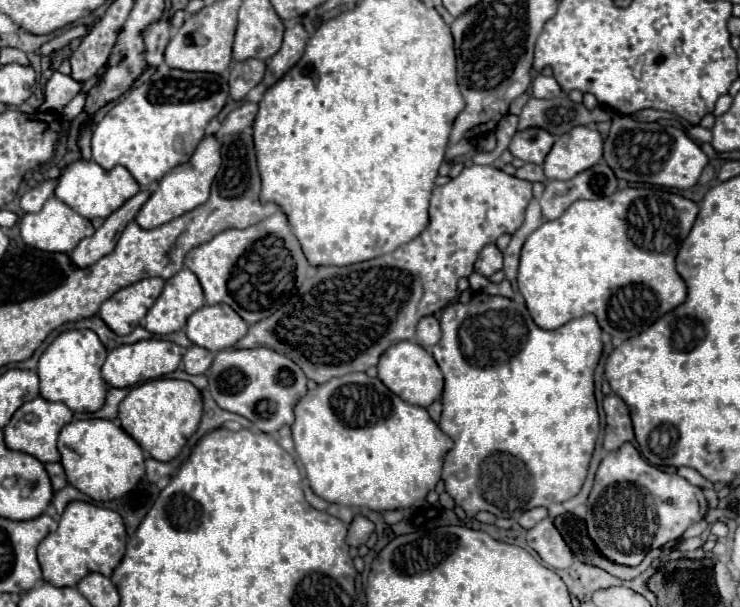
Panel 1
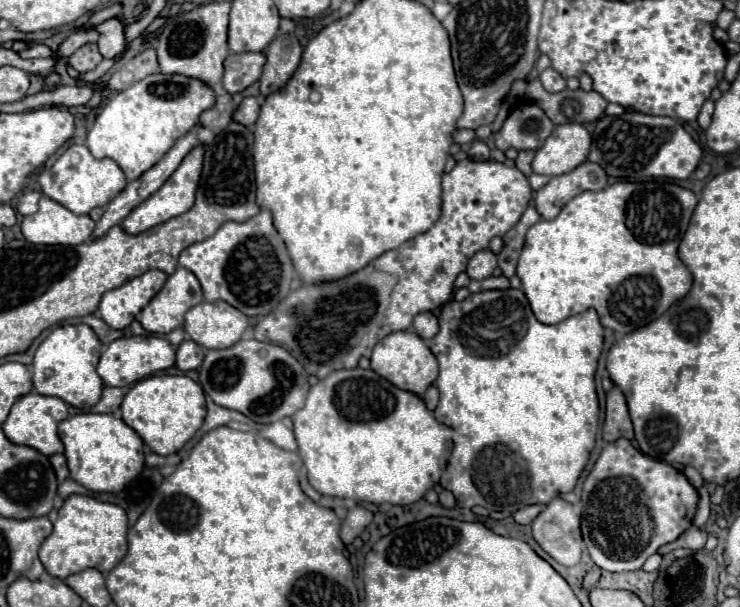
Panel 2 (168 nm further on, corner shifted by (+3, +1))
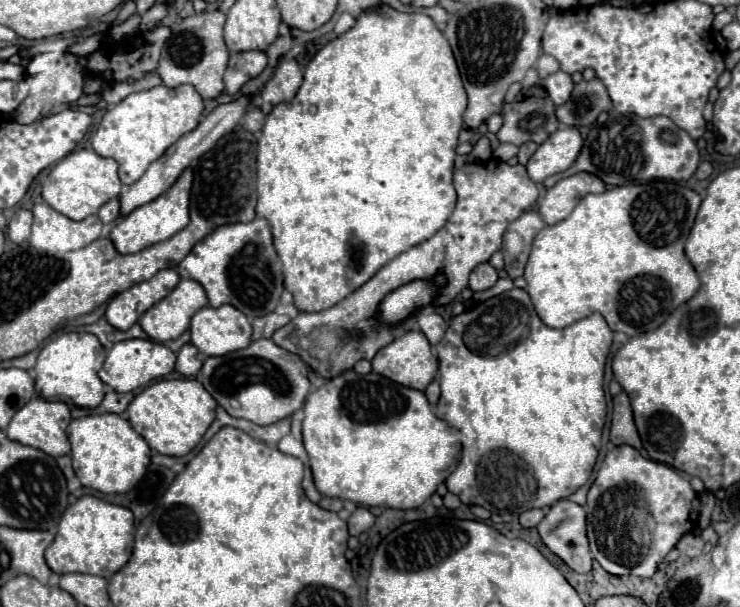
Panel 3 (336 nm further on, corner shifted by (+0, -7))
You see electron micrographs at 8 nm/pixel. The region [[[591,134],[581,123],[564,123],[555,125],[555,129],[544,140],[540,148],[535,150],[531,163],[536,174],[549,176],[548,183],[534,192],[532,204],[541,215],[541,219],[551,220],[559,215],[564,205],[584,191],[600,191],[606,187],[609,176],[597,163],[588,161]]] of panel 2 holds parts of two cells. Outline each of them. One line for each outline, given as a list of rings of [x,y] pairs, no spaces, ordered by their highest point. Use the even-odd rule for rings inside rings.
[[[584,124],[555,125],[544,144],[535,150],[532,171],[549,177],[569,173],[587,160],[591,144],[591,134]]]
[[[584,160],[569,173],[551,176],[544,187],[534,192],[532,204],[541,219],[555,219],[570,199],[584,191],[604,189],[608,178],[600,165]]]

